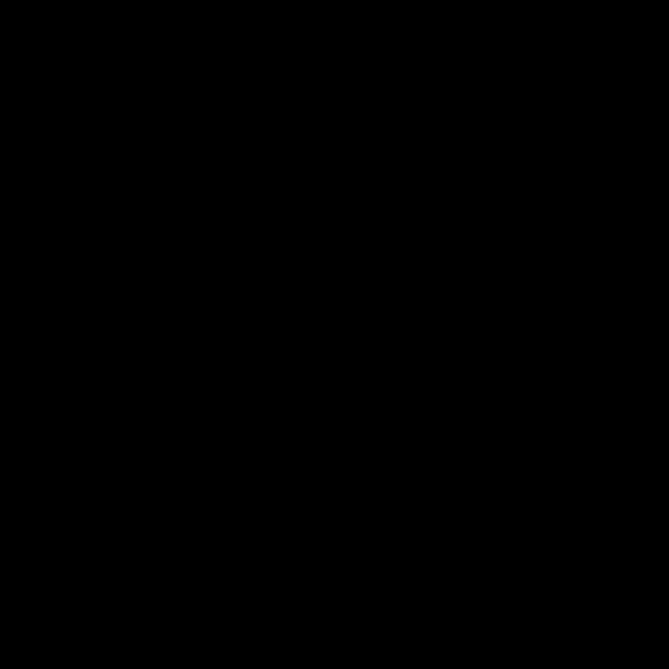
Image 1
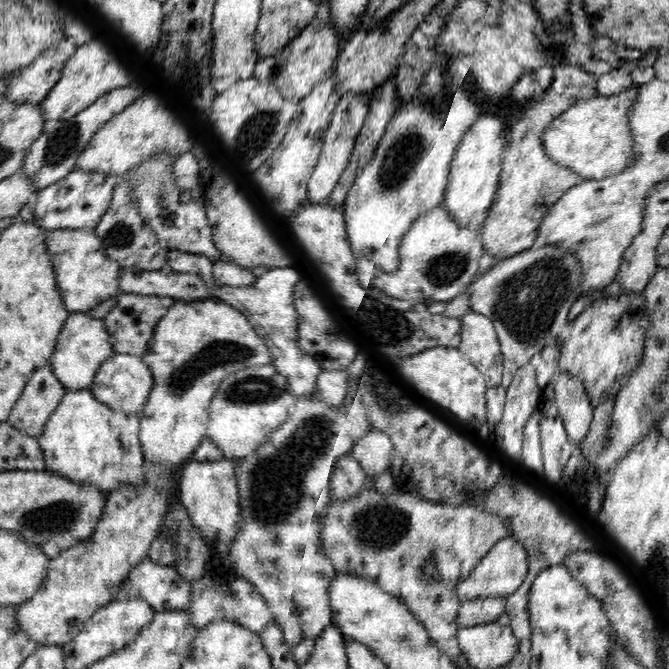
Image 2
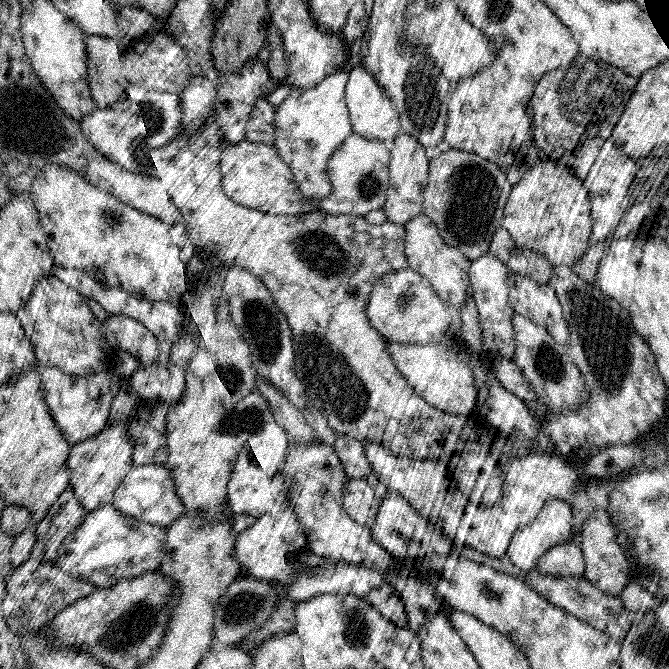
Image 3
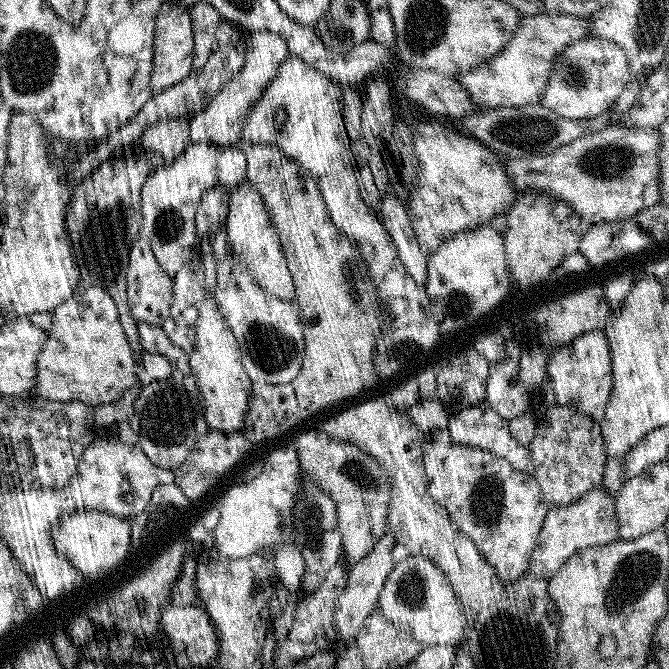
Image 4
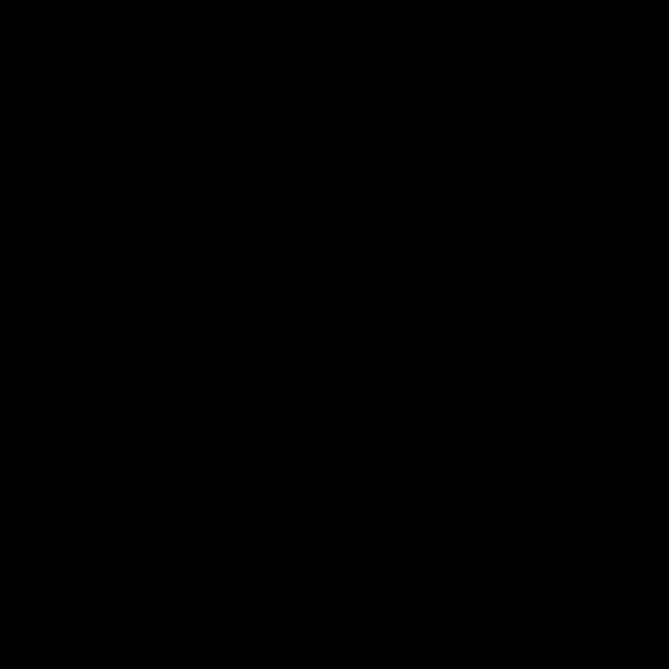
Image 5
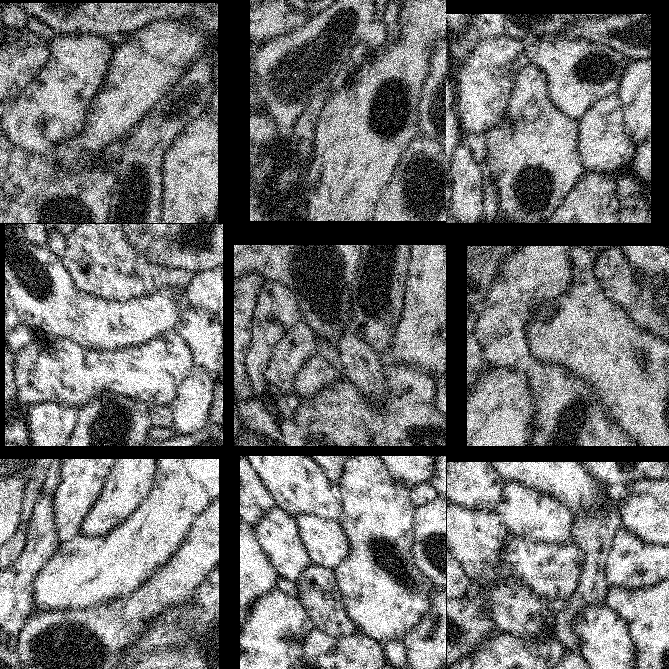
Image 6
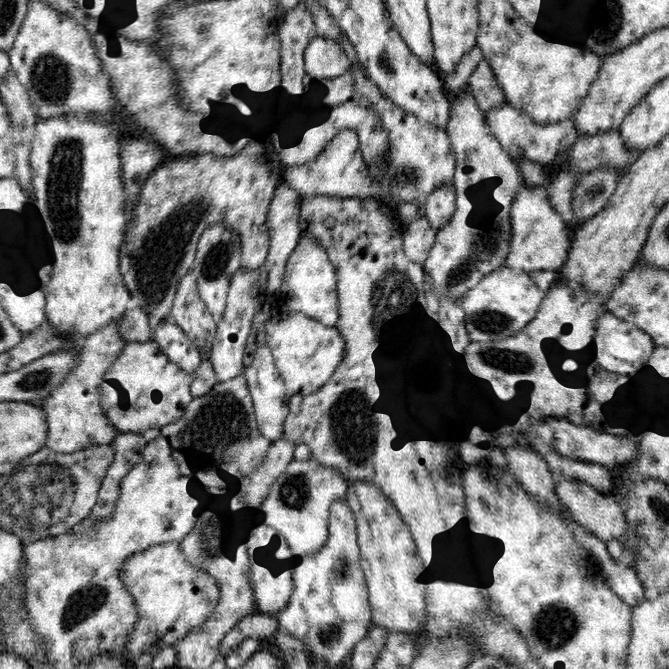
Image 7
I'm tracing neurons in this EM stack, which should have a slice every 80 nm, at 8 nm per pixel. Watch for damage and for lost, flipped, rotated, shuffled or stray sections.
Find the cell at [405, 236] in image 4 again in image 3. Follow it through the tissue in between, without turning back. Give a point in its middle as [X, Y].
[287, 416]

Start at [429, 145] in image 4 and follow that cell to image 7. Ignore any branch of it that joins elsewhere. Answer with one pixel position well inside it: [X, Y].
[541, 241]

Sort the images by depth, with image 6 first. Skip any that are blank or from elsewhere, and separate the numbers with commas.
6, 2, 7, 3, 4

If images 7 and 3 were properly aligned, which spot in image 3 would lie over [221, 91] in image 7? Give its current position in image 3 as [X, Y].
[656, 499]

